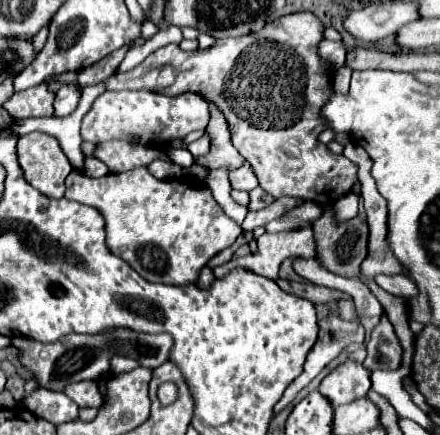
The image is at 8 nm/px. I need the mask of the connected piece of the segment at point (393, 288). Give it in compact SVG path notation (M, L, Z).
M379 274L374 277L374 280L382 289L386 289L392 295L400 295L406 299L418 295L418 285L410 275Z

